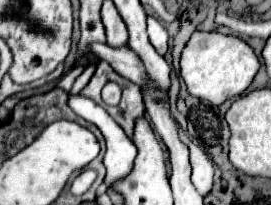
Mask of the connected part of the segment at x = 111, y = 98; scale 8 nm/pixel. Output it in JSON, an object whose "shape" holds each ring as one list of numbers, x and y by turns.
{"shape":[[107,82,103,86,103,102,115,106,119,104,119,100,121,100,121,86,117,86,115,82]]}

